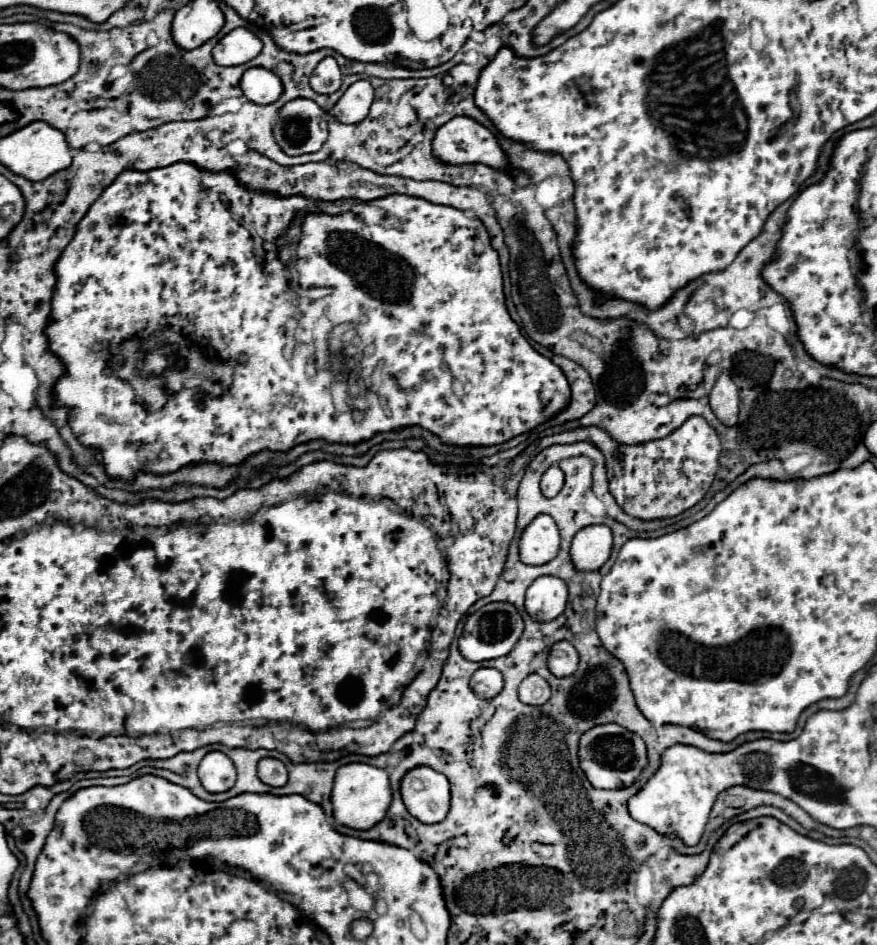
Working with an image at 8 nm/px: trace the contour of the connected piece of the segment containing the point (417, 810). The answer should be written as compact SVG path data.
M414 767L402 779L402 799L406 809L422 823L440 823L450 809L448 779L430 769Z

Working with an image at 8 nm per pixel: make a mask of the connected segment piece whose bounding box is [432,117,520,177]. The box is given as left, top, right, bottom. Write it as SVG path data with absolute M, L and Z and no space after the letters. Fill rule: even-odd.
M454 117L446 125L442 125L434 135L432 151L444 163L454 163L454 165L482 163L482 165L488 165L488 167L494 167L494 169L500 169L500 171L508 171L510 177L520 175L518 169L510 169L508 155L502 151L496 135L492 131L488 131L484 125L480 125L478 121L470 119L470 117Z

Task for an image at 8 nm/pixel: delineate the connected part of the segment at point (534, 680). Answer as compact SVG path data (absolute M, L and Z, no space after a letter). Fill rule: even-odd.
M528 675L520 683L520 701L526 705L544 705L550 699L550 685L540 675Z

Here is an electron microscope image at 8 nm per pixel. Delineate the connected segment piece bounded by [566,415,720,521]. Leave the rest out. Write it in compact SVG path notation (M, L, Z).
M692 415L686 423L682 423L682 427L664 439L638 445L622 445L600 427L578 427L566 431L566 443L574 443L578 439L590 439L604 451L610 493L628 515L644 521L674 517L694 507L706 495L718 471L720 441L716 431L700 415Z

